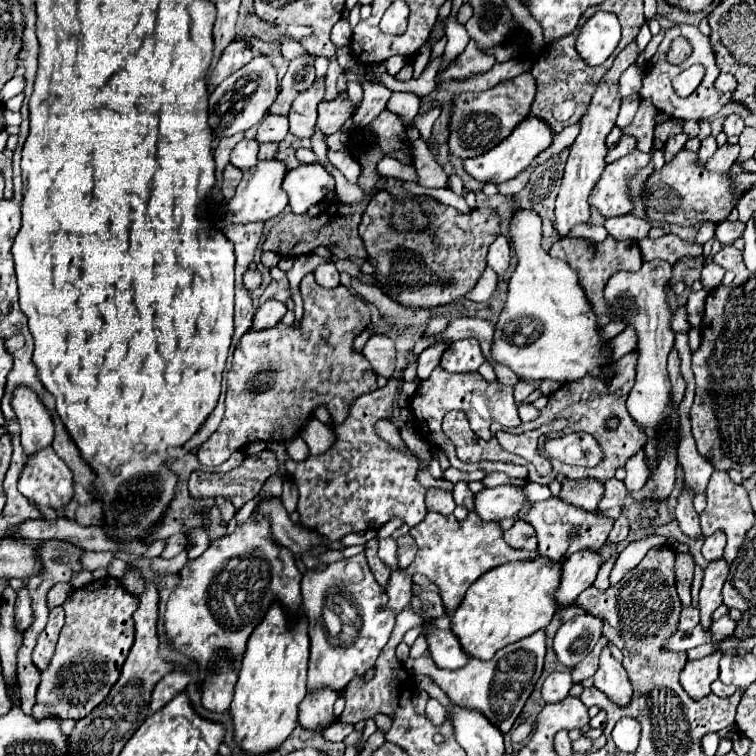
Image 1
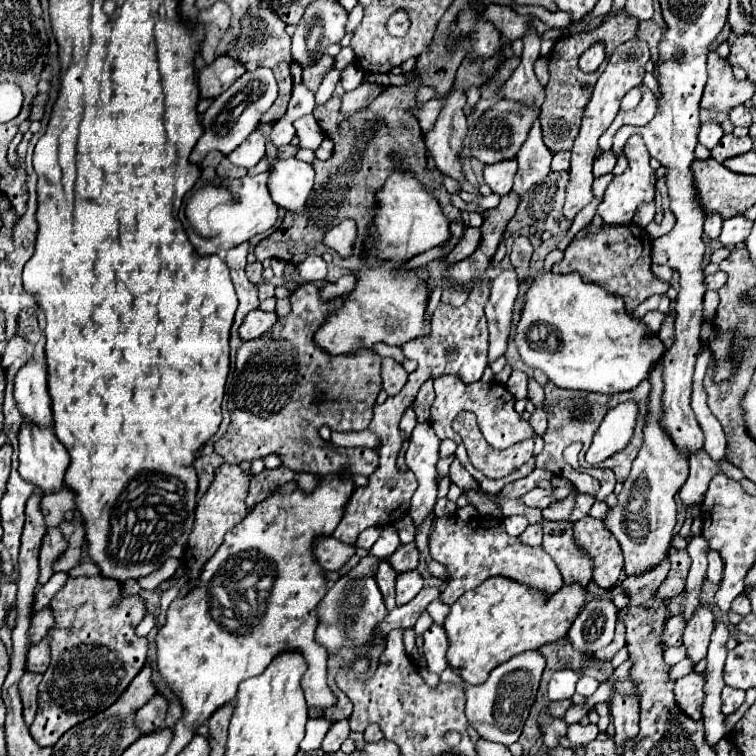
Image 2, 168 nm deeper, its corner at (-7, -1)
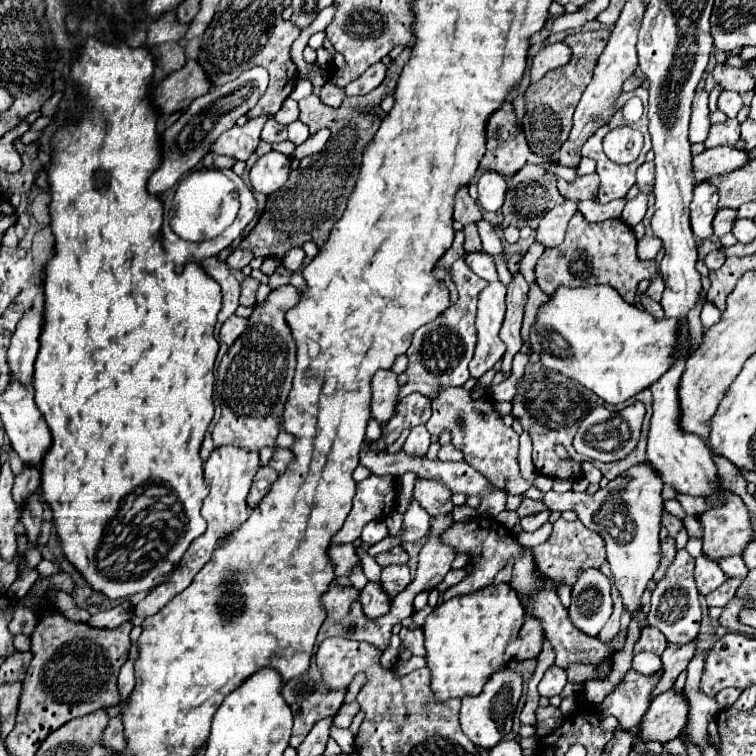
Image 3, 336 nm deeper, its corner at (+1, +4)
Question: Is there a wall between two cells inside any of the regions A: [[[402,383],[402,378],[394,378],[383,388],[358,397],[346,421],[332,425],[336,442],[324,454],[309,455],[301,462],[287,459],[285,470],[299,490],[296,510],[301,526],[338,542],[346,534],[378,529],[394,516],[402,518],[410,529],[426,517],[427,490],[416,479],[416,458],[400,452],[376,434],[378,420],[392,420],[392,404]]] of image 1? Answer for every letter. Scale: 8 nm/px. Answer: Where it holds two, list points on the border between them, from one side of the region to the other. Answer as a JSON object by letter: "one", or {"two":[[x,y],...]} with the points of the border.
{"A":"one"}

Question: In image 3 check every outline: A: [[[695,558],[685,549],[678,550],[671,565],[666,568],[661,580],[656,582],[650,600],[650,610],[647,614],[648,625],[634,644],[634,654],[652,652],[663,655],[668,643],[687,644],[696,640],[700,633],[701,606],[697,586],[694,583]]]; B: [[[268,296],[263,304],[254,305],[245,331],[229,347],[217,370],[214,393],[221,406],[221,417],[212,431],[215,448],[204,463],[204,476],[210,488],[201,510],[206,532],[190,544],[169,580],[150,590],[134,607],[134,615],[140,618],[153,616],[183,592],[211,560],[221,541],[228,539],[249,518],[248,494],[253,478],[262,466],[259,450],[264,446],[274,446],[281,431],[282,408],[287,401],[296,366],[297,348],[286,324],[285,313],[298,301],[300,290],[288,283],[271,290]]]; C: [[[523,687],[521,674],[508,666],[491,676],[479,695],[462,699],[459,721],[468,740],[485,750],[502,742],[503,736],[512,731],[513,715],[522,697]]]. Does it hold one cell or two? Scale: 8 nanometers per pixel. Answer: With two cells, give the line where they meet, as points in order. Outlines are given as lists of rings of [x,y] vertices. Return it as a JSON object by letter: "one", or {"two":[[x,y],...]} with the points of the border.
{"A":{"two":[[648,625],[655,627],[664,636],[667,643]]},"B":{"two":[[215,447],[230,443],[243,446],[249,450],[258,451]]},"C":"one"}

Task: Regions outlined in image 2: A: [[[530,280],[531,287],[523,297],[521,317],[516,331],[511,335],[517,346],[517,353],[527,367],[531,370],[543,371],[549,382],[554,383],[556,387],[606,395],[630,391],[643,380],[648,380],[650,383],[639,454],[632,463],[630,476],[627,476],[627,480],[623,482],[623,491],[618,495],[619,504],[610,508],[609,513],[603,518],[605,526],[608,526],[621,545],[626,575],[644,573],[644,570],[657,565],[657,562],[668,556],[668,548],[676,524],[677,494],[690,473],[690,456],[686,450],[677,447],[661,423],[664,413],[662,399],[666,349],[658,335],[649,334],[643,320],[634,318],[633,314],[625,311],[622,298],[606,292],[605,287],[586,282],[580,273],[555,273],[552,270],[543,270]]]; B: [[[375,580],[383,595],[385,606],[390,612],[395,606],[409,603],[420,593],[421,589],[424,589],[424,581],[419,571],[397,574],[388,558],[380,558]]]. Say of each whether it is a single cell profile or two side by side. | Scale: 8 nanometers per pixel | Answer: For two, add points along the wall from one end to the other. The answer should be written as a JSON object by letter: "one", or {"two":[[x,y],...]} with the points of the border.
{"A":{"two":[[663,356],[651,366],[647,373],[648,379]]},"B":{"two":[[397,574],[395,577],[396,605]]}}

